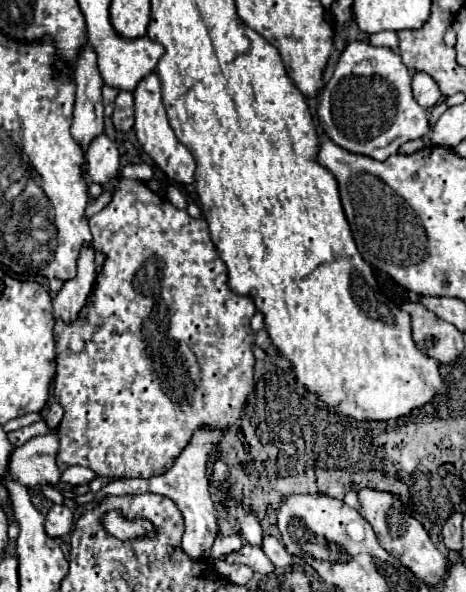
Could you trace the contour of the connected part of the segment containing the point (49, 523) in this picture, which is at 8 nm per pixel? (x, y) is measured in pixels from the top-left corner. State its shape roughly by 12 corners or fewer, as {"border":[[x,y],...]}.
{"border":[[52,505],[46,533],[62,537],[72,531],[74,515],[66,505]]}

